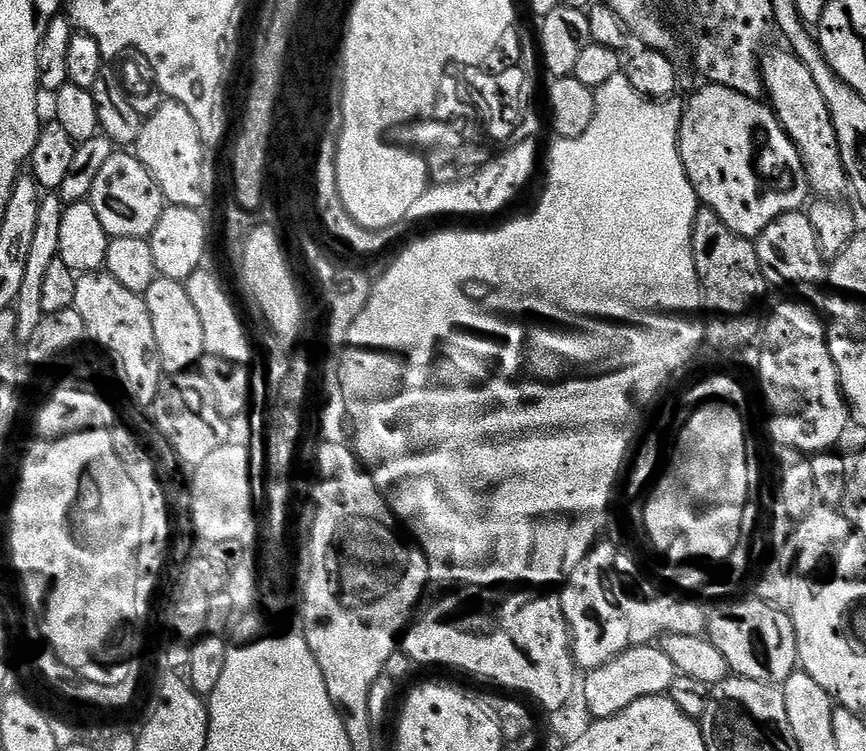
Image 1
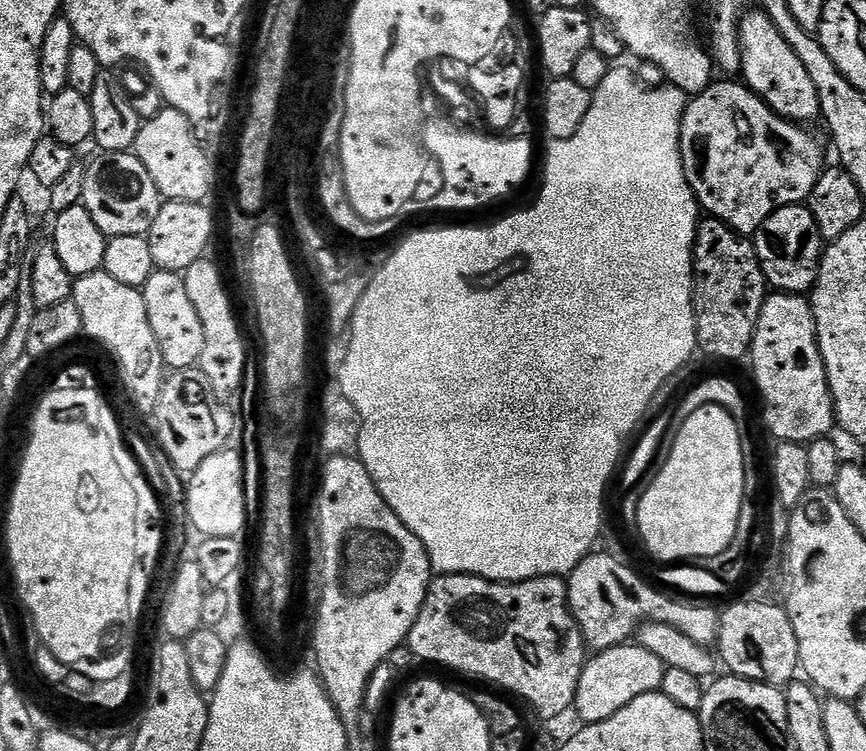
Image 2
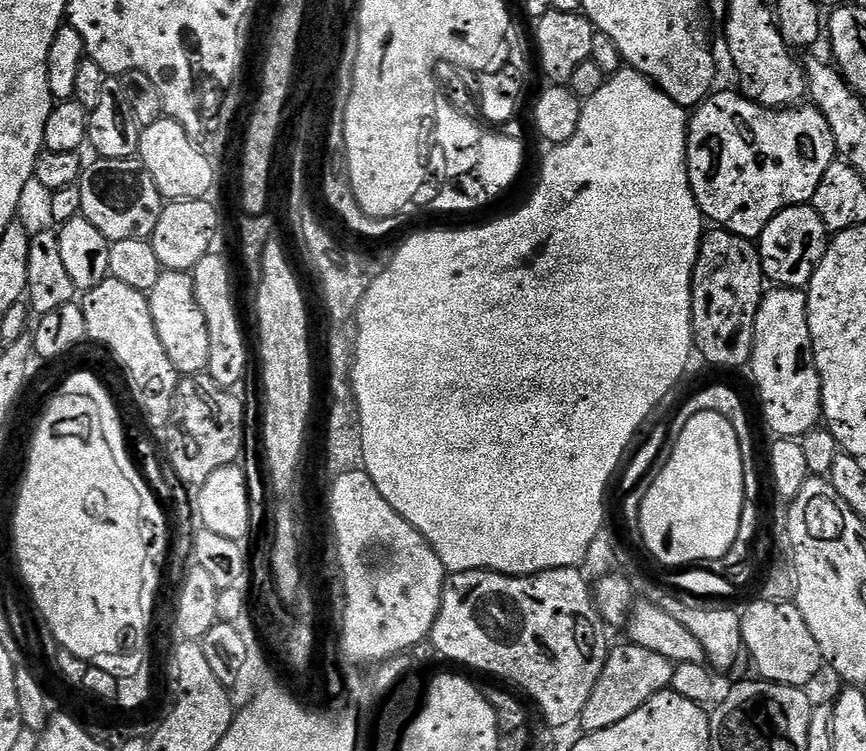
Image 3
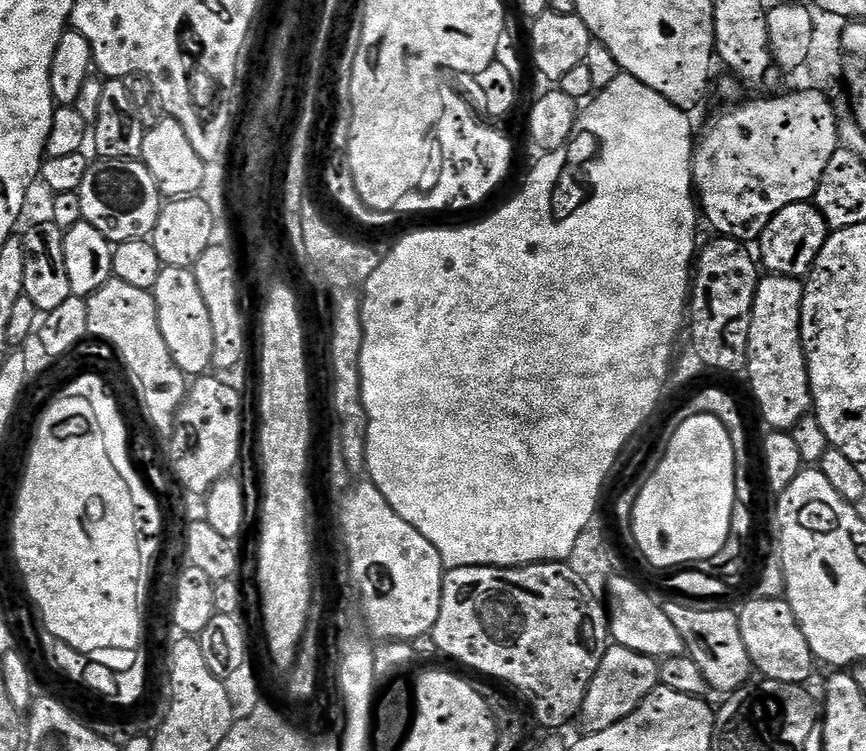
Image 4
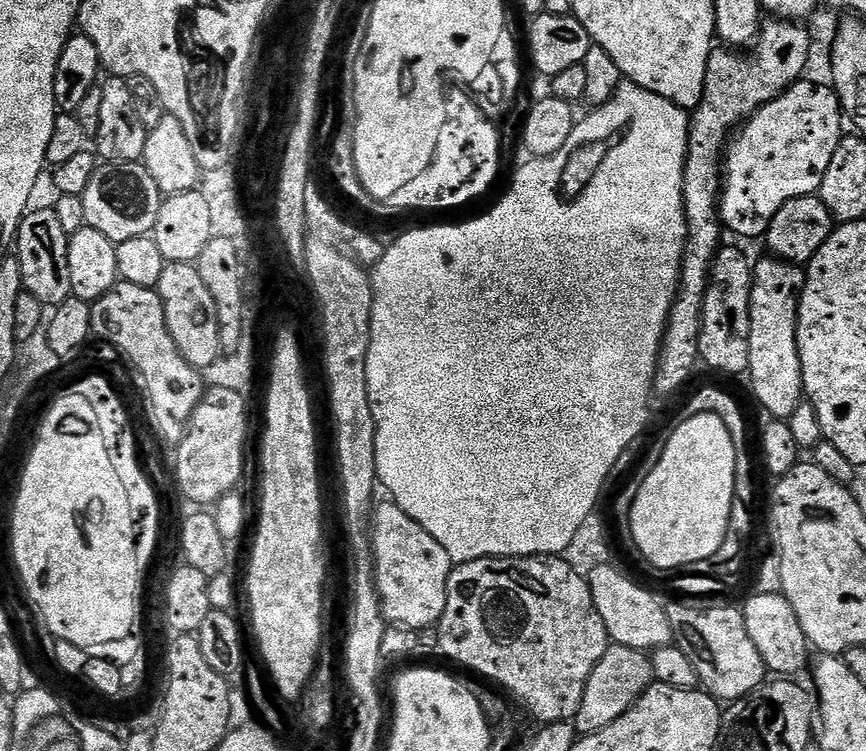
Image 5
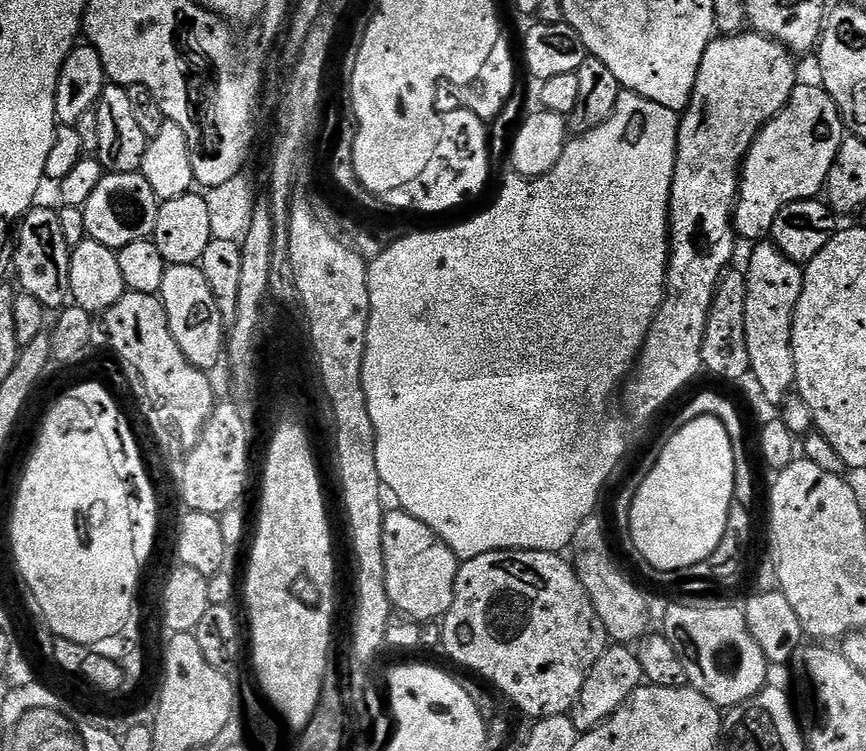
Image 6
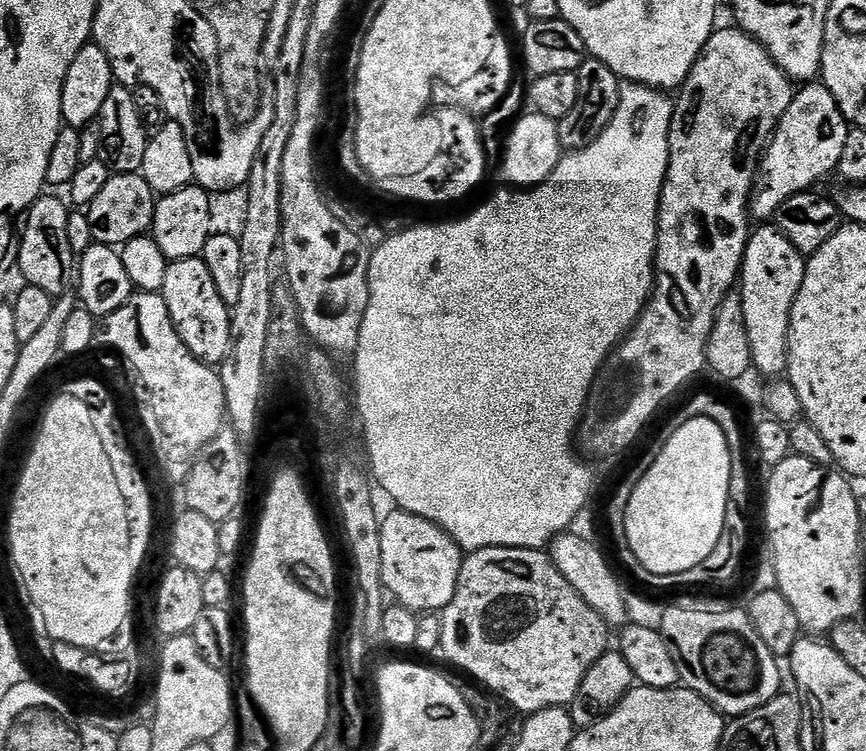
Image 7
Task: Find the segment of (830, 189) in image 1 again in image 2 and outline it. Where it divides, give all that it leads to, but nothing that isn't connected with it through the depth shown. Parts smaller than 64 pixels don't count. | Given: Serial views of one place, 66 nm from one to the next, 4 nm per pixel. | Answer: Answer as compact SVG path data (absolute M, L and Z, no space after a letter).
M749 10L740 19L740 53L743 83L767 108L801 126L807 125L807 120L821 119L818 86L814 86L810 70L802 66L802 58L794 54L790 42L782 38L778 26L763 10Z

